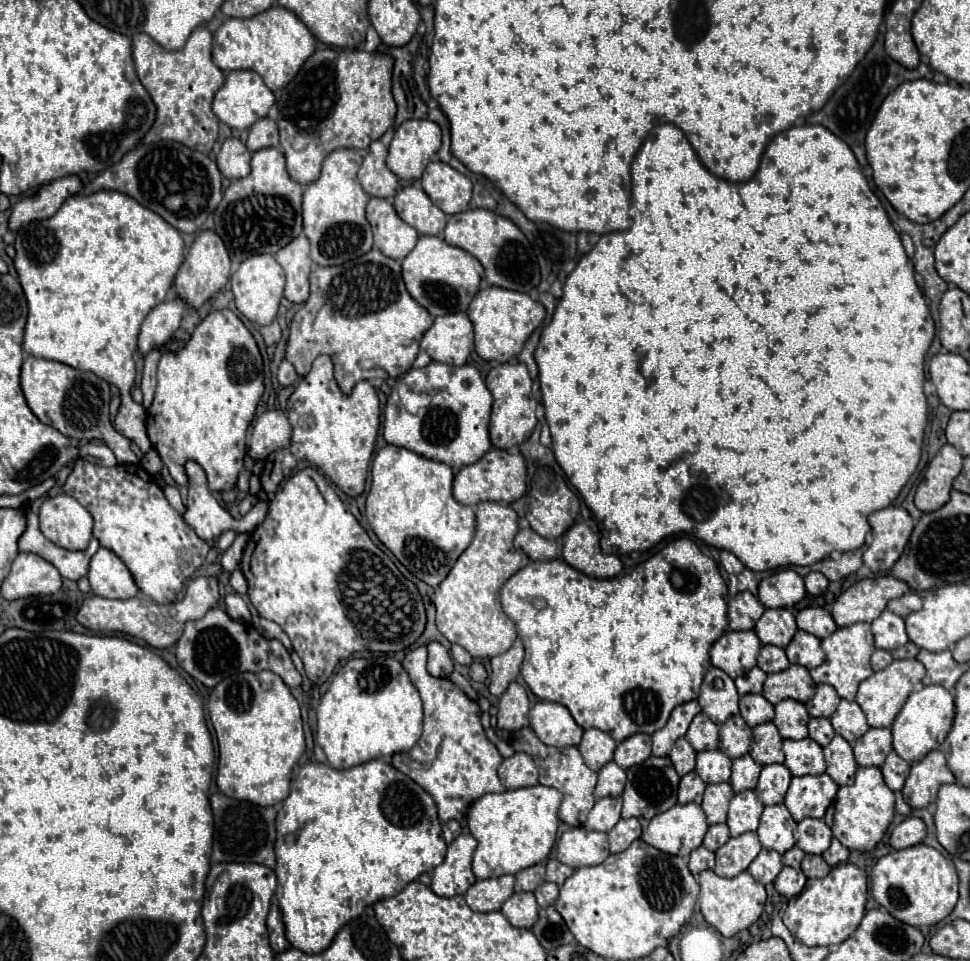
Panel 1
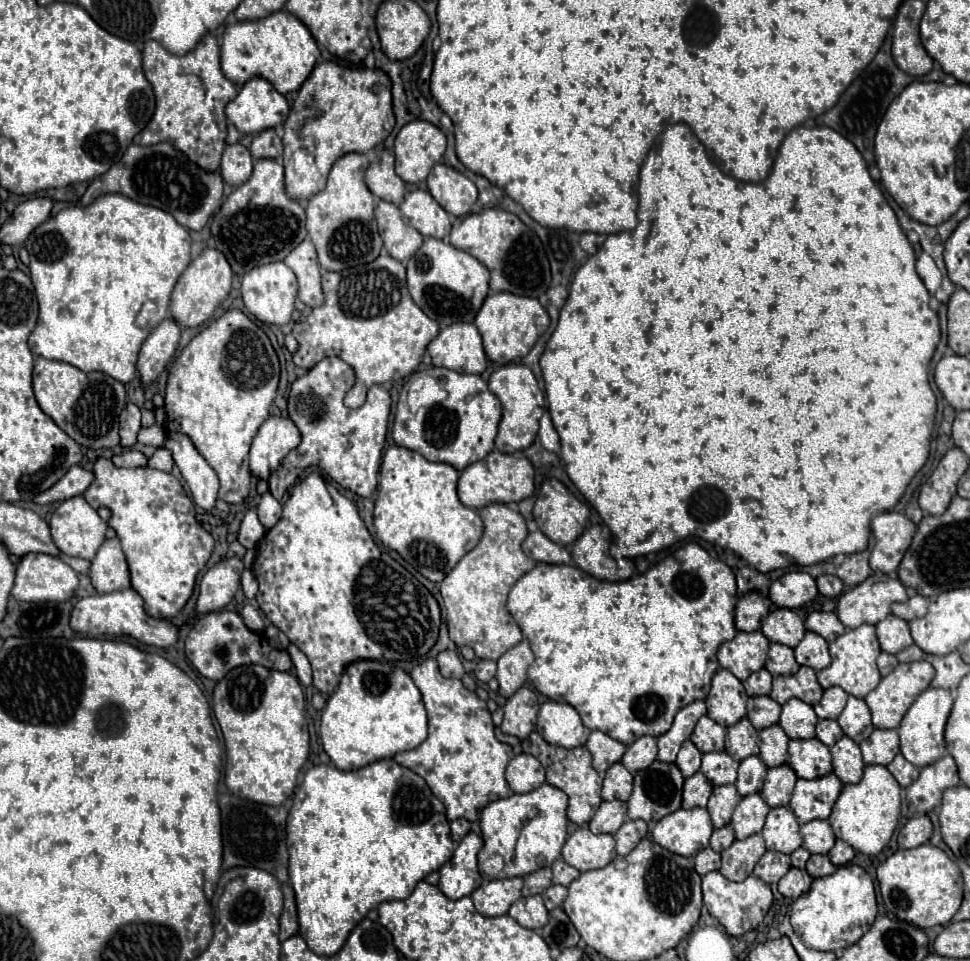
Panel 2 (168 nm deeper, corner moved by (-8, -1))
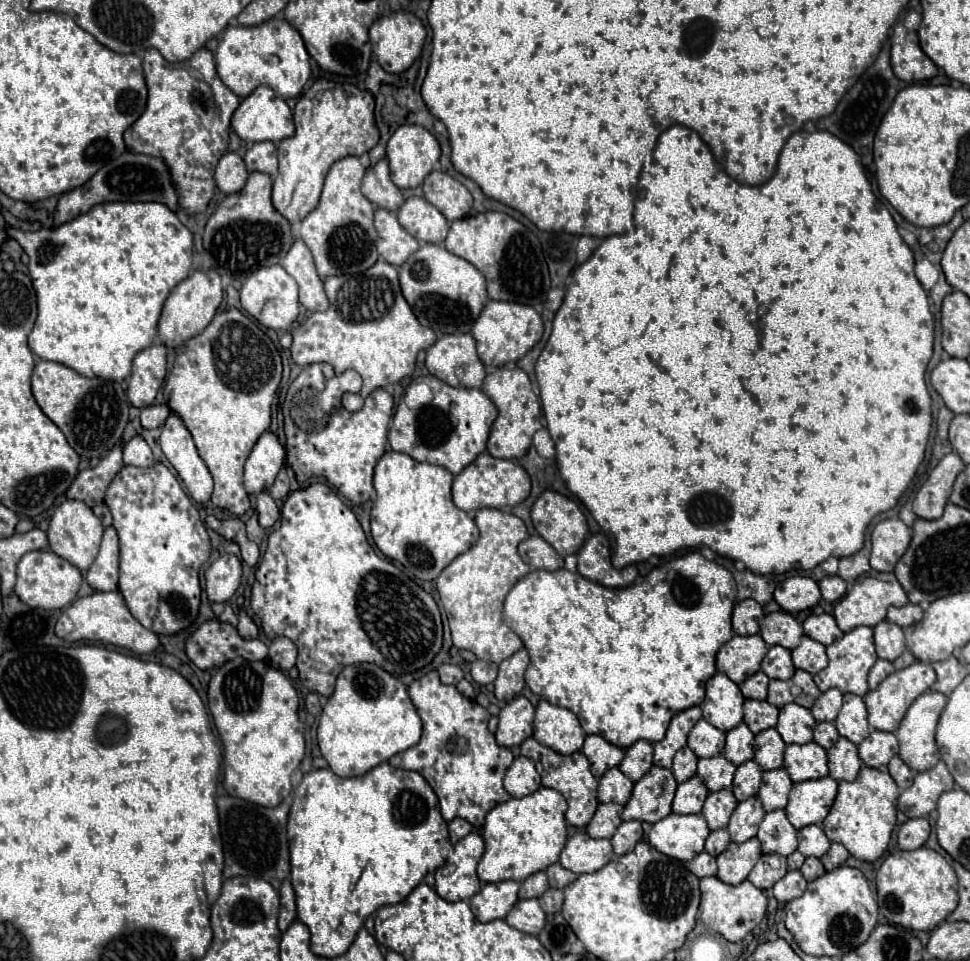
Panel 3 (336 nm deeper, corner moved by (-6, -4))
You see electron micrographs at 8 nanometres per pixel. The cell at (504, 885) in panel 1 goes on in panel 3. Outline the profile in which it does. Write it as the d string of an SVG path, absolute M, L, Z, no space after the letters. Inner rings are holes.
M499 881L499 883L487 883L483 889L469 899L471 911L481 923L505 919L505 915L513 909L517 903L517 881Z

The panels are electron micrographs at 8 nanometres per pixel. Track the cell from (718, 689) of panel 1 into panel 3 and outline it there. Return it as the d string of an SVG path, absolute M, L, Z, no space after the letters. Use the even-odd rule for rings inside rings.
M715 673L707 681L707 695L701 703L703 719L719 731L729 731L743 721L743 695L727 675Z

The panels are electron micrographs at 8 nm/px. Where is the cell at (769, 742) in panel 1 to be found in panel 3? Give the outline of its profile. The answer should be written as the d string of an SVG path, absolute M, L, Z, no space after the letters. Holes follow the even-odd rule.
M765 729L761 733L755 735L755 761L763 771L771 771L771 769L779 769L783 767L783 751L785 751L785 743L781 739L781 735L775 729Z

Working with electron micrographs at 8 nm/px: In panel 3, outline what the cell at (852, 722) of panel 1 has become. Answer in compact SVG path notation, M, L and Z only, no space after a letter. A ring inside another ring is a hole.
M853 693L843 695L843 707L837 715L835 725L839 735L853 741L855 745L859 745L869 735L867 709L859 695L853 695Z

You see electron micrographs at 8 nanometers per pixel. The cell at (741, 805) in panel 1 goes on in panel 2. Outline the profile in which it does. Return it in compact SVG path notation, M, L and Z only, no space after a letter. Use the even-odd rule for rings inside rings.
M759 792L751 794L751 796L745 796L737 804L737 808L733 812L733 818L731 818L735 838L743 840L751 834L761 832L767 814L769 814L769 806L767 806L767 802L763 800L763 796Z

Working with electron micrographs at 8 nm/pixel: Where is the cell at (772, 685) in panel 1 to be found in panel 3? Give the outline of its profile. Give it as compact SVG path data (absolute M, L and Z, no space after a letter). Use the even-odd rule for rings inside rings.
M799 669L795 671L795 675L787 681L779 681L773 679L769 683L769 695L767 701L773 703L775 707L783 707L787 703L797 703L801 707L811 707L815 703L815 699L821 695L821 691L817 689L817 685L813 683L813 677Z

